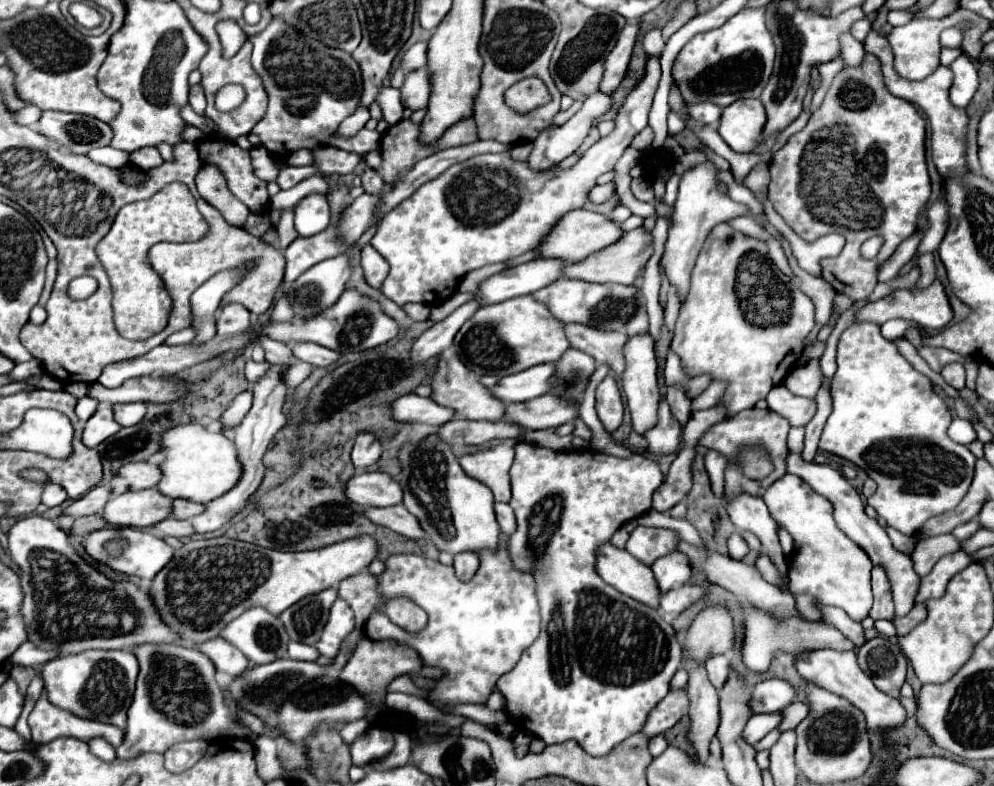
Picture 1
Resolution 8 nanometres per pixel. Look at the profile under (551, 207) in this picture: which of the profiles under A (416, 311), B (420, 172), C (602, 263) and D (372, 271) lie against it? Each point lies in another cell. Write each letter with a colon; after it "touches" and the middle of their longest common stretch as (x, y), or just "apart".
A: touches (417, 302)
B: touches (439, 175)
C: apart
D: touches (384, 259)

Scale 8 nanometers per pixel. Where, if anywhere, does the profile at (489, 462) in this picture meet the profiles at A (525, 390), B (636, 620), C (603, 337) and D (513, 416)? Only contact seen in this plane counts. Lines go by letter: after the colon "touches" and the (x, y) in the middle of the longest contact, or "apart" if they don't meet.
A: apart
B: touches (510, 474)
C: apart
D: apart

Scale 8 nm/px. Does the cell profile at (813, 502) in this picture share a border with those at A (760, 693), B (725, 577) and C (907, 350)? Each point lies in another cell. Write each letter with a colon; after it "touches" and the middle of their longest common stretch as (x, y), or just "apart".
A: apart
B: touches (794, 602)
C: apart

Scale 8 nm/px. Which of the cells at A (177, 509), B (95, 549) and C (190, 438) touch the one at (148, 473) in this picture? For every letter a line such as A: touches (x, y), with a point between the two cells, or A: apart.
A: apart
B: apart
C: touches (161, 475)

